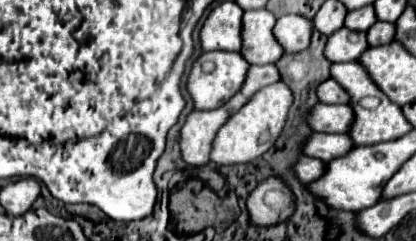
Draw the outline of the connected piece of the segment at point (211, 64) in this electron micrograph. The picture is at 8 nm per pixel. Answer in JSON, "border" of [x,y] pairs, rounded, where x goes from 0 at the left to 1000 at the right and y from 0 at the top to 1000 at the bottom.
{"border":[[[490,216],[490,224],[481,224],[481,241],[466,249],[462,290],[452,307],[452,340],[447,340],[447,373],[466,423],[466,456],[510,456],[510,448],[543,432],[553,415],[553,398],[563,398],[572,382],[572,365],[582,357],[596,282],[601,282],[601,266],[572,216]]]}

